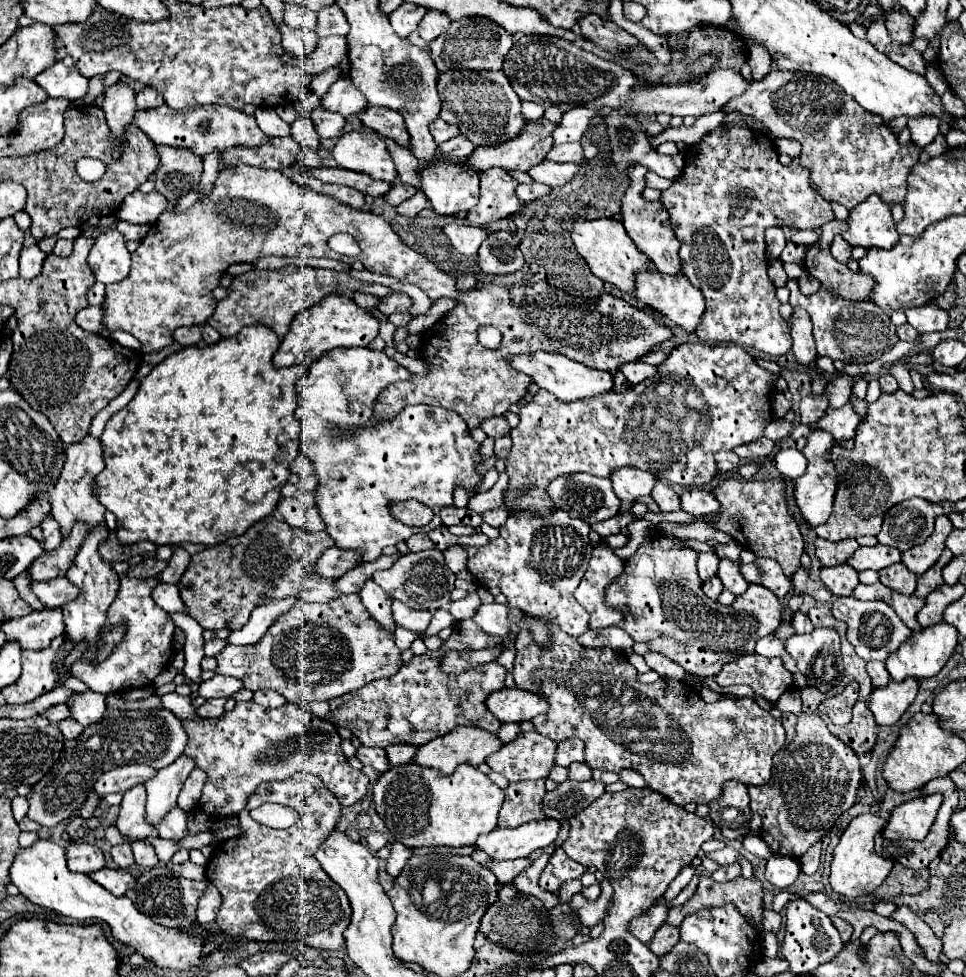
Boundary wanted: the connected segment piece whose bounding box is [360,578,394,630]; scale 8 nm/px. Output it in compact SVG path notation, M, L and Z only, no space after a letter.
M368 578L360 590L360 598L362 604L368 608L368 612L388 630L394 630L394 618L392 618L392 610L390 604L392 600L386 596L386 592L382 592L382 588L378 588L372 578Z

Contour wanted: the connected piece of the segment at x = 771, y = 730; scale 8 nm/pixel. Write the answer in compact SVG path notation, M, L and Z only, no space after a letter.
M544 618L542 622L548 626L552 634L552 648L542 650L532 642L530 632L526 626L518 634L516 658L514 658L514 680L520 690L528 690L540 694L548 702L546 716L536 716L532 720L538 734L548 736L554 742L568 740L572 736L584 740L586 748L586 762L590 768L620 772L622 768L638 770L648 786L678 806L694 804L708 804L718 798L720 788L726 780L738 780L746 786L754 784L768 784L772 776L772 756L784 746L786 734L780 720L772 718L766 710L762 710L754 698L750 696L722 696L716 702L704 702L694 686L678 680L678 690L668 686L664 678L656 680L654 684L640 684L636 680L638 672L626 662L624 654L618 654L610 648L590 650L582 648L574 638L548 624Z

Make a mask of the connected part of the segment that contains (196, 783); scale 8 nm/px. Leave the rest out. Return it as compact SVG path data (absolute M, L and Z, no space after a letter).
M194 768L192 774L188 776L188 780L184 782L184 788L182 788L180 796L178 796L178 806L184 812L190 812L190 810L194 810L198 806L204 782L206 782L206 774L202 774L200 768Z

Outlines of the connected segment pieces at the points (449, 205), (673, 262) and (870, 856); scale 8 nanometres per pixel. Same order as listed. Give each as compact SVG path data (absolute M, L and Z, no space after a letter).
M438 160L422 168L420 180L436 214L456 216L478 204L478 174L464 170L460 162Z
M634 164L634 168L630 168L632 184L630 184L626 196L622 198L622 222L624 222L628 236L634 240L636 248L654 262L656 270L662 274L676 276L676 274L682 274L682 262L678 256L680 242L674 236L674 230L670 228L668 212L664 210L664 206L660 202L648 202L642 198L642 190L646 188L646 184L644 184L646 172L648 172L648 168L642 168L640 164Z
M860 814L856 816L844 834L840 836L838 846L834 848L834 858L832 858L832 872L830 872L830 886L834 892L856 898L856 896L866 896L872 894L874 888L878 888L886 876L892 870L892 860L886 860L876 854L874 850L874 836L886 826L886 820L876 814Z

